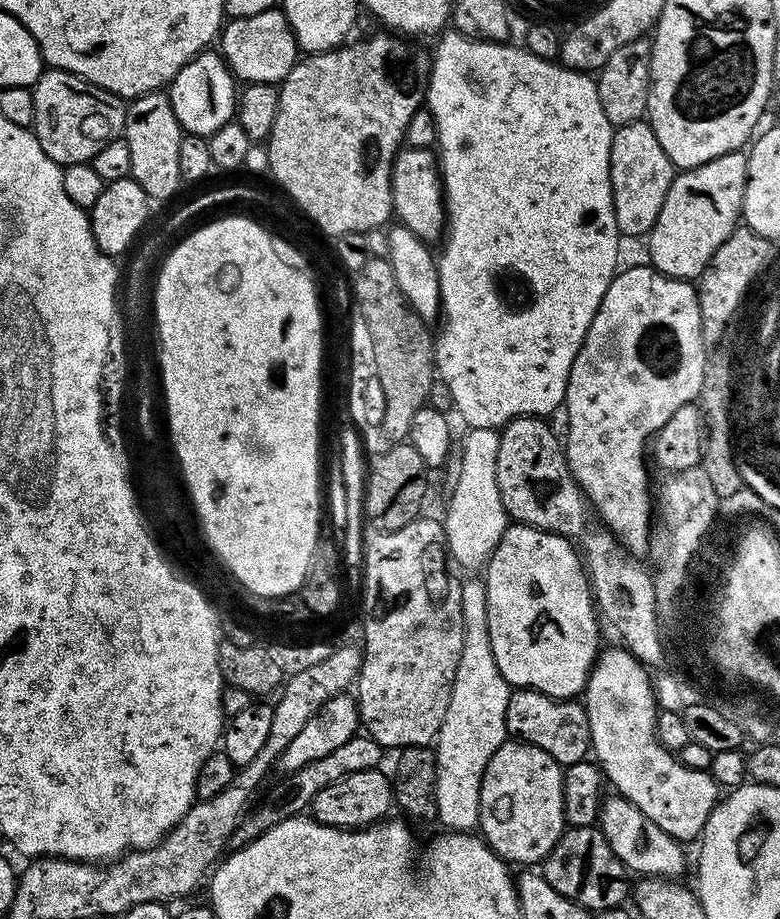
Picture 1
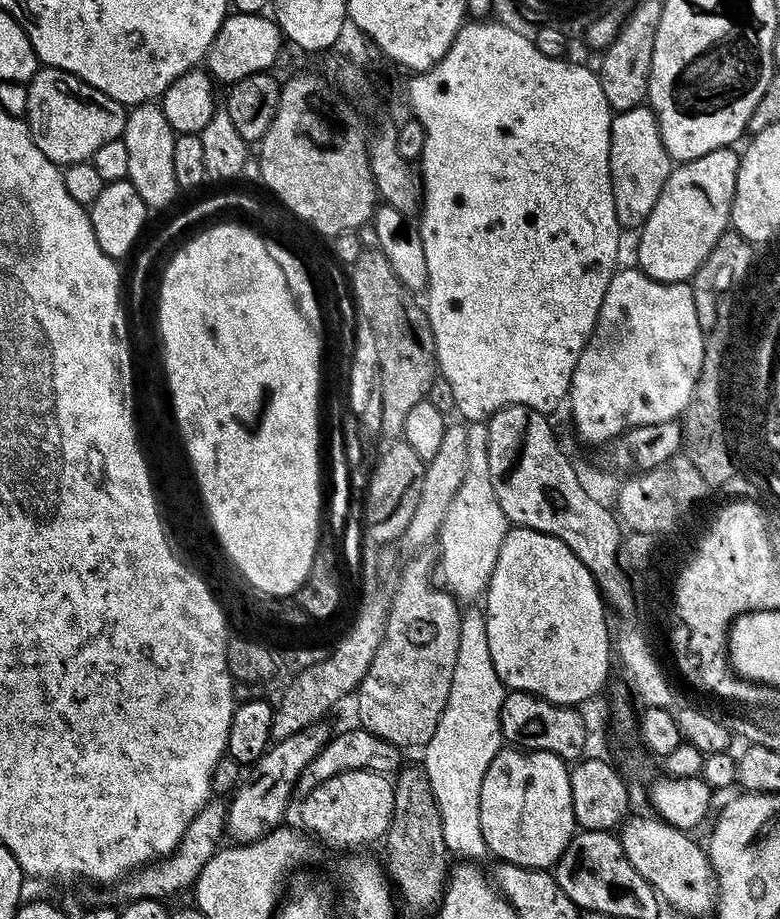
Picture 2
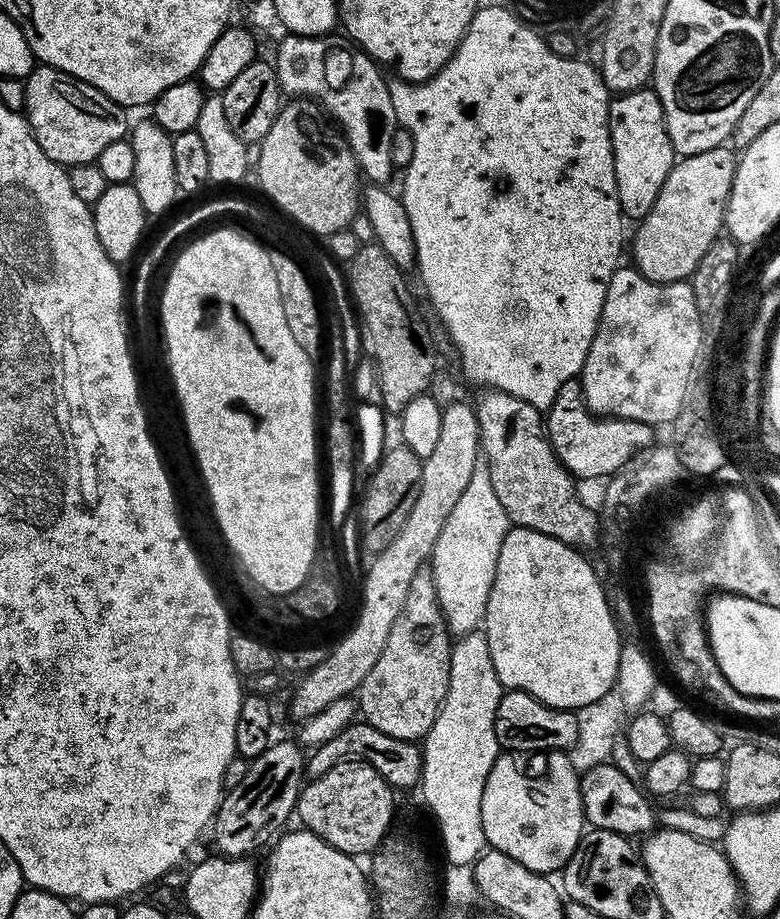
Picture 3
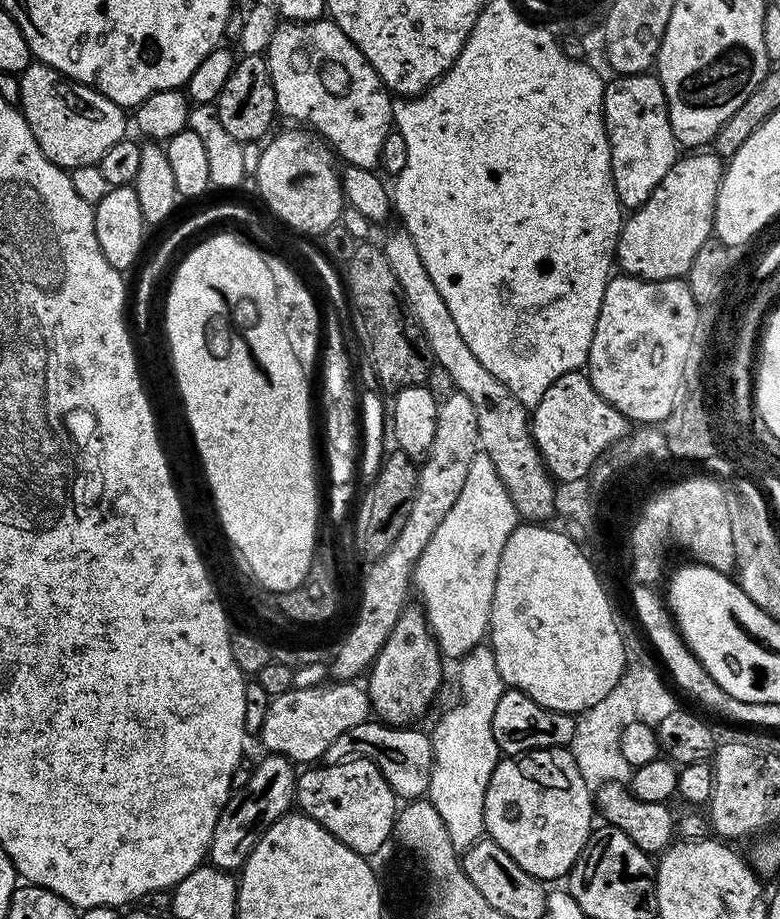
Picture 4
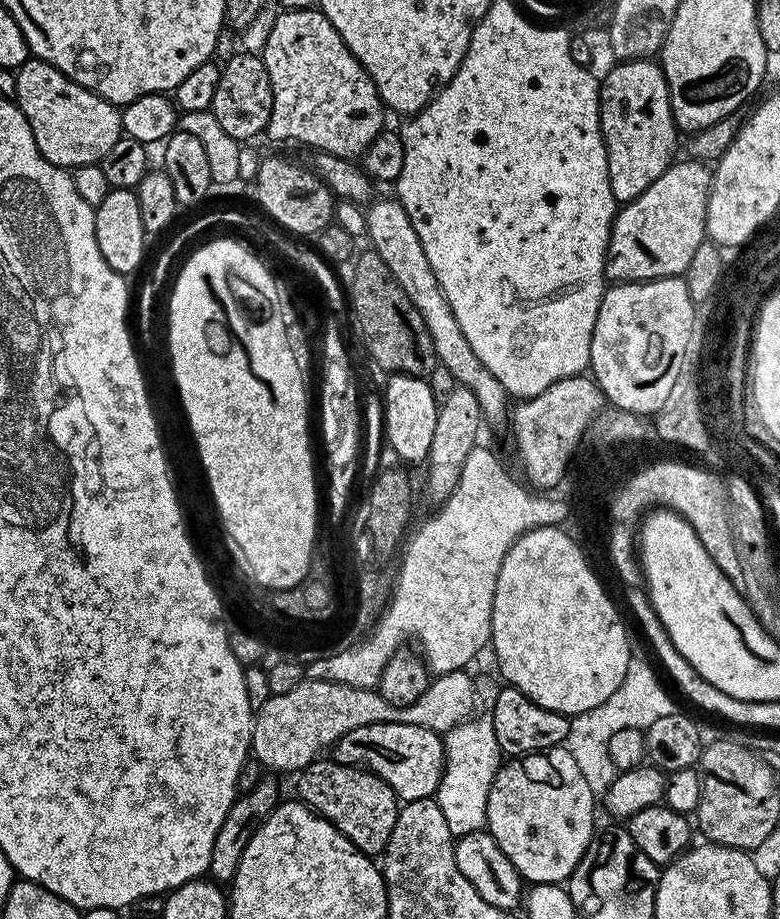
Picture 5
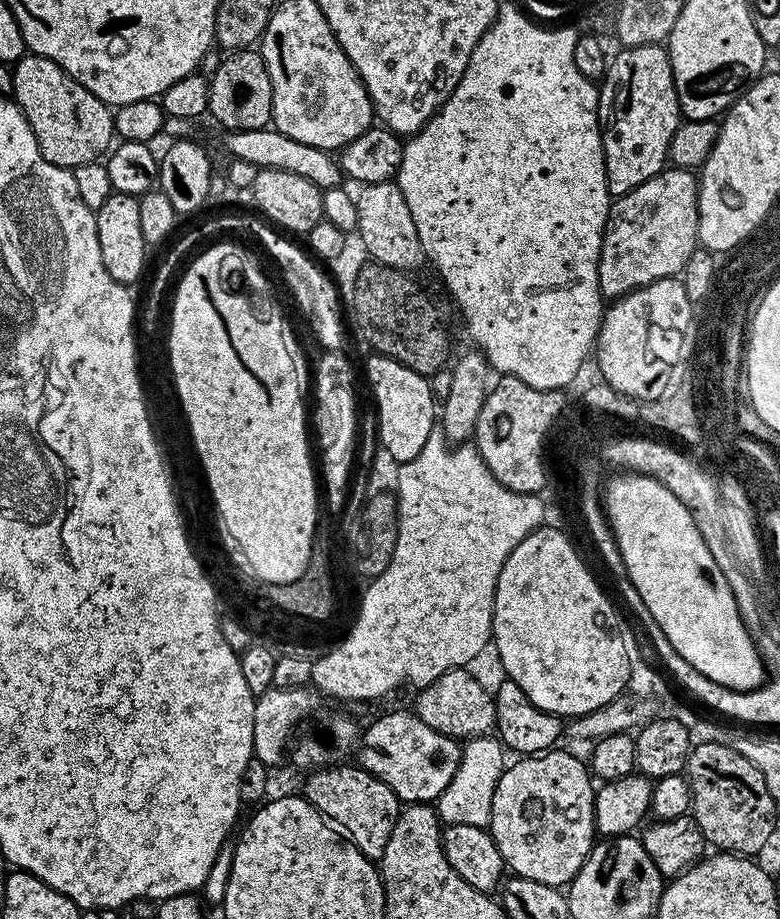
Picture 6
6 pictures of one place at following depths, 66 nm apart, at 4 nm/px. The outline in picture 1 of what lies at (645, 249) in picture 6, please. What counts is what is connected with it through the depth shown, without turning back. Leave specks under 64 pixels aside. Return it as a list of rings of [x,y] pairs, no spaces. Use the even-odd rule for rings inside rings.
[[[744,150],[722,154],[722,158],[697,168],[677,171],[670,190],[666,190],[666,202],[658,210],[658,222],[654,222],[646,237],[651,267],[676,280],[692,282],[699,278],[718,246],[741,223],[747,181],[748,152]]]

